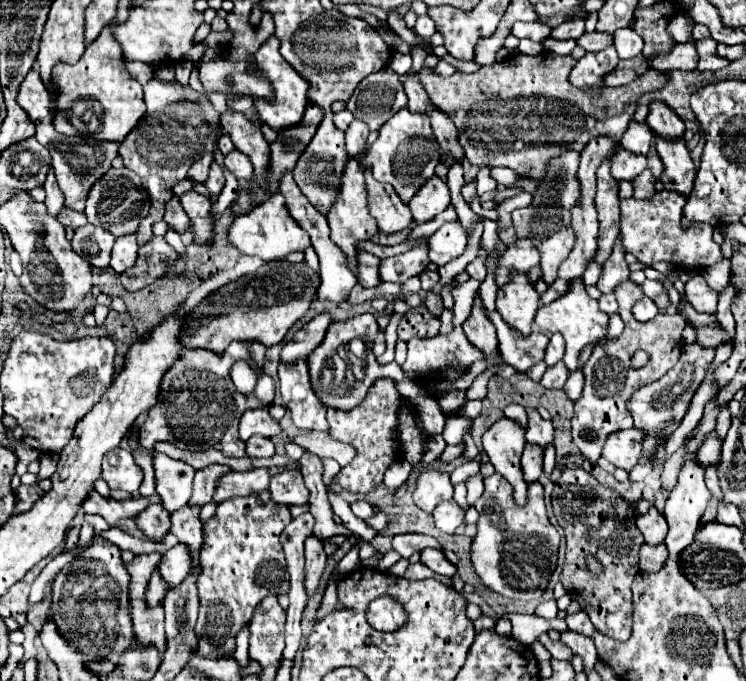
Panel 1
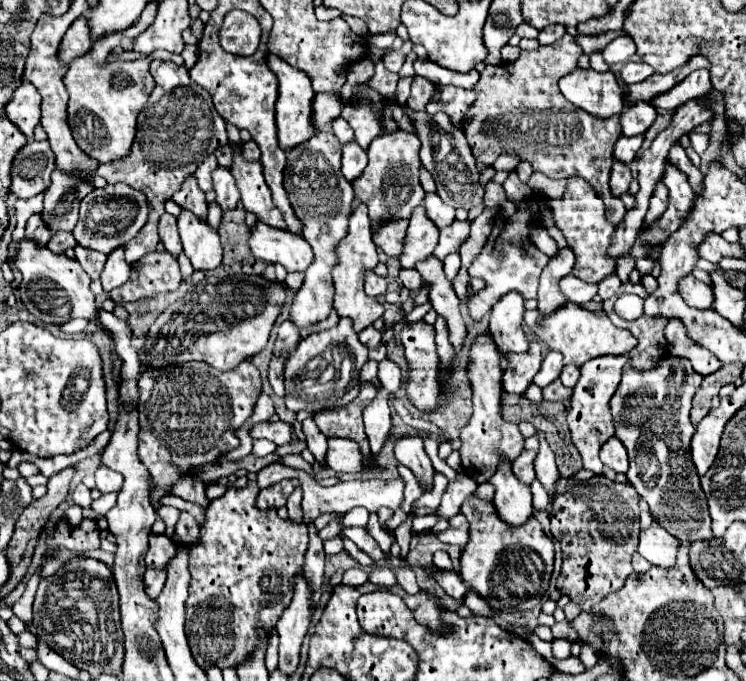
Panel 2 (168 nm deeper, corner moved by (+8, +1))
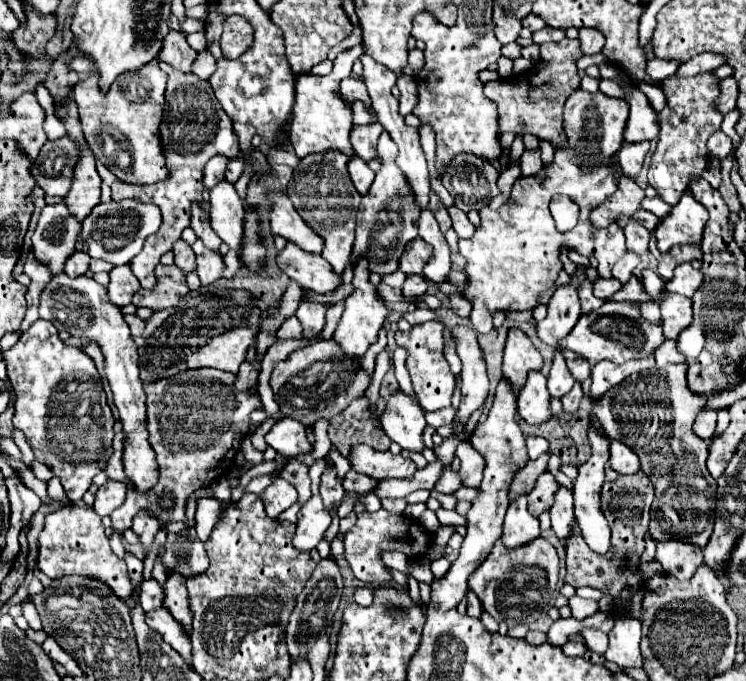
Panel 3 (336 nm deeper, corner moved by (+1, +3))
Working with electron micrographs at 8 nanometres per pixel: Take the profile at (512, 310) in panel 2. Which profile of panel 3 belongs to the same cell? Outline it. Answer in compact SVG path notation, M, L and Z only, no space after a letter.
M512 328L508 332L508 342L504 350L504 364L502 372L508 384L514 390L520 390L526 384L530 370L542 370L542 356L534 348L534 344L528 340L528 336L522 330Z

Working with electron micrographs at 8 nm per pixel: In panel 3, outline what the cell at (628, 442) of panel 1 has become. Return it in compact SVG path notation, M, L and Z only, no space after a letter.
M612 440L612 444L610 444L610 466L618 474L634 474L640 470L640 460L628 446L624 446L618 440Z

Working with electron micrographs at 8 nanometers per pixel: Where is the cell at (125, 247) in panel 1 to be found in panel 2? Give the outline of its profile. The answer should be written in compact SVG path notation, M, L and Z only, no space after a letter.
M115 248L105 262L105 270L101 274L101 284L105 288L105 292L111 292L113 288L123 286L129 280L131 274L131 266L125 262L125 254L123 248Z

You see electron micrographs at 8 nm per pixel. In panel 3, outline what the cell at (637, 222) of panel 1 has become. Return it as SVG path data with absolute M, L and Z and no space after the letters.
M704 72L692 78L670 76L662 82L666 94L666 108L658 112L658 146L652 154L652 164L648 170L648 182L658 192L658 196L670 206L678 204L680 196L690 190L690 182L698 178L708 166L708 138L720 130L722 112L716 108L716 98L720 96L720 80L712 72Z

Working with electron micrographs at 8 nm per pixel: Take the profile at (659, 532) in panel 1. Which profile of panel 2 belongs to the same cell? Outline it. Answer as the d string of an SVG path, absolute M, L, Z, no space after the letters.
M655 522L647 530L641 532L639 554L643 558L647 558L651 564L671 568L671 564L675 564L677 544L679 544L679 540Z

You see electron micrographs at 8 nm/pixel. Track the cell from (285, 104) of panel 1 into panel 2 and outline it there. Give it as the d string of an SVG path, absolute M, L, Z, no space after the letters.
M267 54L267 66L279 80L279 98L275 104L275 120L277 120L277 140L283 150L289 150L305 140L309 140L317 130L311 126L311 98L315 92L311 90L311 80L301 70L291 68L287 62L277 58L275 54Z

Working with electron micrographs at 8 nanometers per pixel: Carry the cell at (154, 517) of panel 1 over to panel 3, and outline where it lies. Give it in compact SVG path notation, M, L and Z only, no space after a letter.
M174 572L174 576L168 576L166 580L166 598L164 606L170 610L170 614L182 624L186 632L192 630L192 610L188 602L188 590L186 580Z

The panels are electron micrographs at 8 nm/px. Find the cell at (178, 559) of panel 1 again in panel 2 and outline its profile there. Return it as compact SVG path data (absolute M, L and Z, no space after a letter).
M147 568L145 572L145 590L151 598L157 598L159 592L163 590L165 586L165 580L167 580L167 570L161 568L161 570L155 570L155 568Z

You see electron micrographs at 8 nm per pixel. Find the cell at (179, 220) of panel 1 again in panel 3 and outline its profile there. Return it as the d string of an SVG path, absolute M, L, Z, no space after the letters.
M178 240L174 244L174 264L178 268L182 268L184 274L190 274L196 270L196 256L194 256L194 250L184 242L184 240Z

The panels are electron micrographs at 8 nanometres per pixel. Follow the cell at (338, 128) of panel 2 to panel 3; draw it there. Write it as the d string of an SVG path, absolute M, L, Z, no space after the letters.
M368 124L368 126L356 126L354 132L350 134L350 140L354 144L354 150L356 154L364 160L364 162L370 162L370 160L378 160L378 152L376 152L376 144L378 144L378 138L382 134L382 126L380 124Z

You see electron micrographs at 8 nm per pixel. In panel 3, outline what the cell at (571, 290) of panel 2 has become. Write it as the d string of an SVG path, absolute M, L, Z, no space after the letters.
M598 278L594 282L594 296L600 298L600 300L610 300L610 296L616 294L620 288L622 288L622 284L616 278L610 278L610 280Z

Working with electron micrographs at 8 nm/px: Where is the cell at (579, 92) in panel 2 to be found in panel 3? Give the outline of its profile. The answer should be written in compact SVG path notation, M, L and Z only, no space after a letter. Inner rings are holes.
M576 90L564 106L564 132L568 142L556 148L554 160L532 176L520 176L512 186L510 200L500 210L480 210L482 224L476 228L476 234L470 240L458 242L458 252L466 258L466 274L470 278L466 296L474 304L470 320L476 332L488 334L492 330L494 312L534 310L538 296L554 284L562 270L562 250L574 250L582 256L594 254L600 278L612 278L612 266L626 252L624 230L612 224L602 232L590 232L586 216L594 204L602 204L618 188L620 170L614 172L612 156L624 144L626 120L626 100L608 98L602 92L588 94ZM554 194L566 194L580 206L580 220L570 232L562 234L554 226L548 210Z

